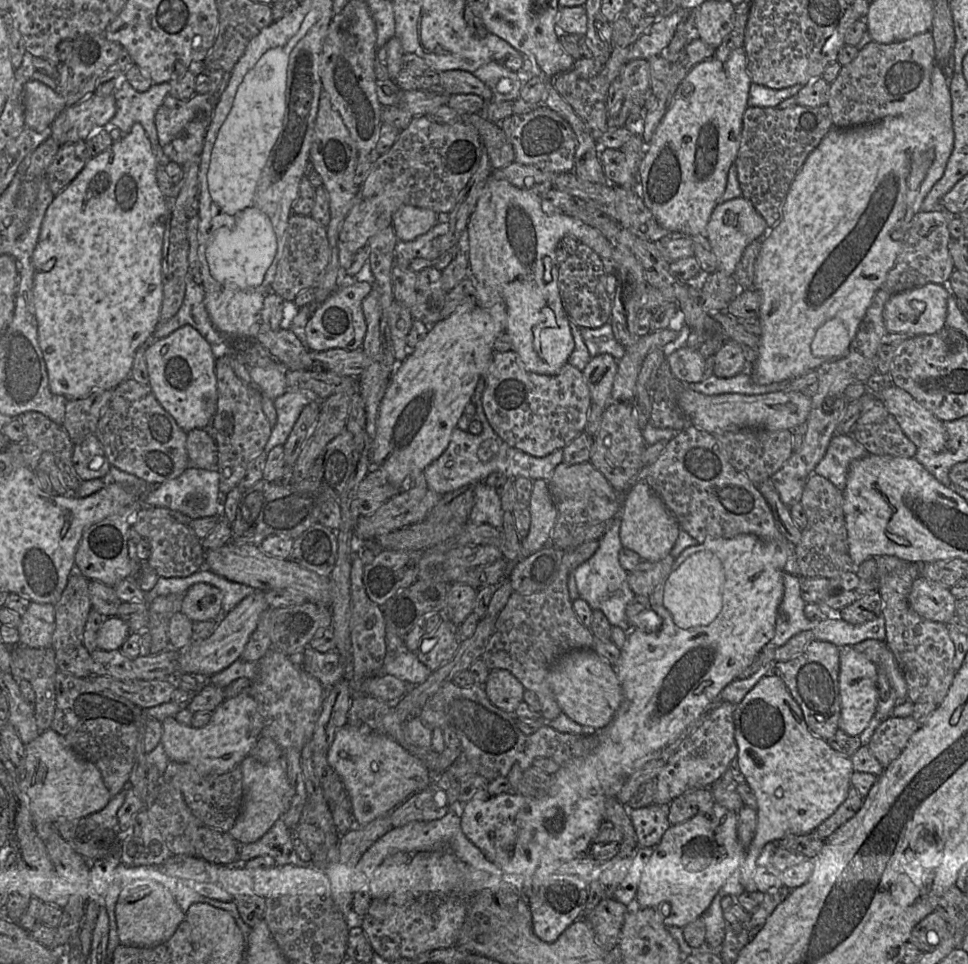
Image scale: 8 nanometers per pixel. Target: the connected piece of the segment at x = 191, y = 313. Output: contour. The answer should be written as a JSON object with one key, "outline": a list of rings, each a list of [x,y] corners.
{"outline":[[[189,272],[186,274],[186,291],[179,311],[164,324],[158,325],[153,339],[164,338],[185,324],[197,329],[211,345],[220,346],[220,353],[232,352],[227,337],[210,320],[205,306],[203,285],[197,284]]]}

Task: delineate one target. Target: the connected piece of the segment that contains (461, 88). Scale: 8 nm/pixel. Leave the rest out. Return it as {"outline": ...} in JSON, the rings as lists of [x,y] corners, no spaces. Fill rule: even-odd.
{"outline":[[[446,70],[440,72],[439,85],[449,94],[476,94],[485,101],[490,101],[493,94],[490,88],[473,73],[465,70]]]}

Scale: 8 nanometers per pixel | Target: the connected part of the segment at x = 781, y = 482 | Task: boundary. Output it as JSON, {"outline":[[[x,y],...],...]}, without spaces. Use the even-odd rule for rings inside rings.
{"outline":[[[878,289],[866,310],[851,346],[844,357],[836,361],[825,362],[816,370],[818,390],[811,398],[811,410],[805,423],[802,448],[793,452],[784,465],[771,477],[781,501],[790,507],[801,503],[805,483],[814,473],[817,464],[824,457],[831,439],[836,434],[846,406],[845,389],[852,383],[870,383],[876,375],[876,355],[882,338],[887,334],[883,319],[884,305],[892,295],[883,289]]]}

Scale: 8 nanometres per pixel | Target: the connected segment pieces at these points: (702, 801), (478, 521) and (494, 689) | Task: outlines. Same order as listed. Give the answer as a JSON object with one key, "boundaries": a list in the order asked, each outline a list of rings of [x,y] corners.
{"boundaries":[[[[710,788],[685,791],[670,803],[669,822],[671,825],[676,825],[696,814],[711,813],[714,803]]],[[[484,483],[475,485],[475,503],[469,516],[469,522],[475,525],[488,524],[502,529],[503,509],[500,496],[492,486]]],[[[492,669],[483,686],[490,702],[497,708],[514,714],[525,691],[521,682],[506,669]]]]}

